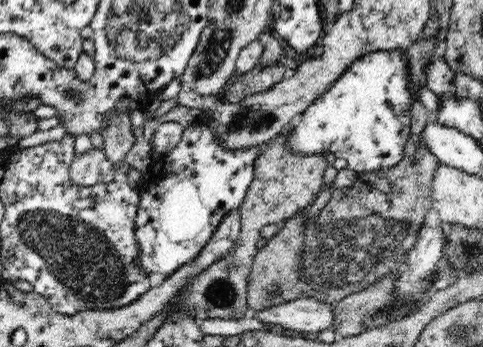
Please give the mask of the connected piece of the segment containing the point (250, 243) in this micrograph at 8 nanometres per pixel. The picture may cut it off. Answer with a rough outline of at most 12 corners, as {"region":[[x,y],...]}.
{"region":[[278,134],[254,159],[234,247],[193,277],[183,310],[242,319],[264,225],[313,203],[329,163]]}

